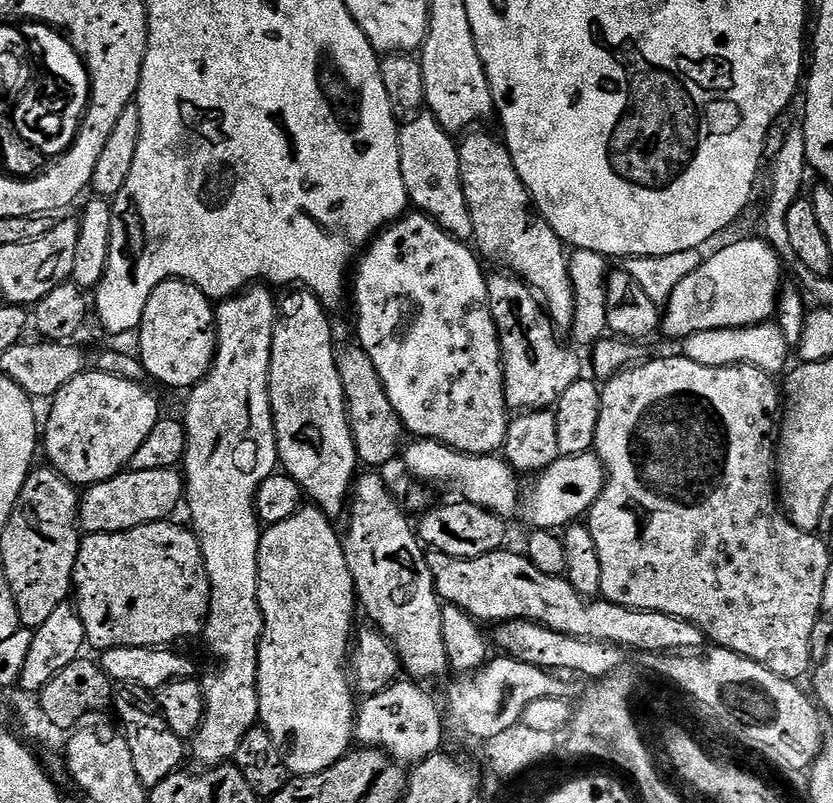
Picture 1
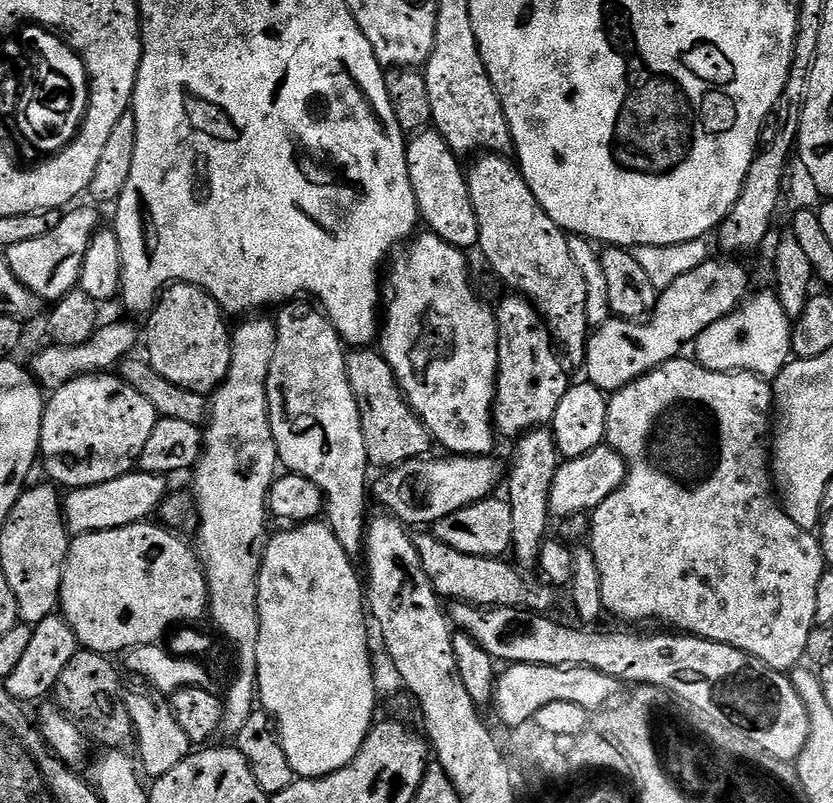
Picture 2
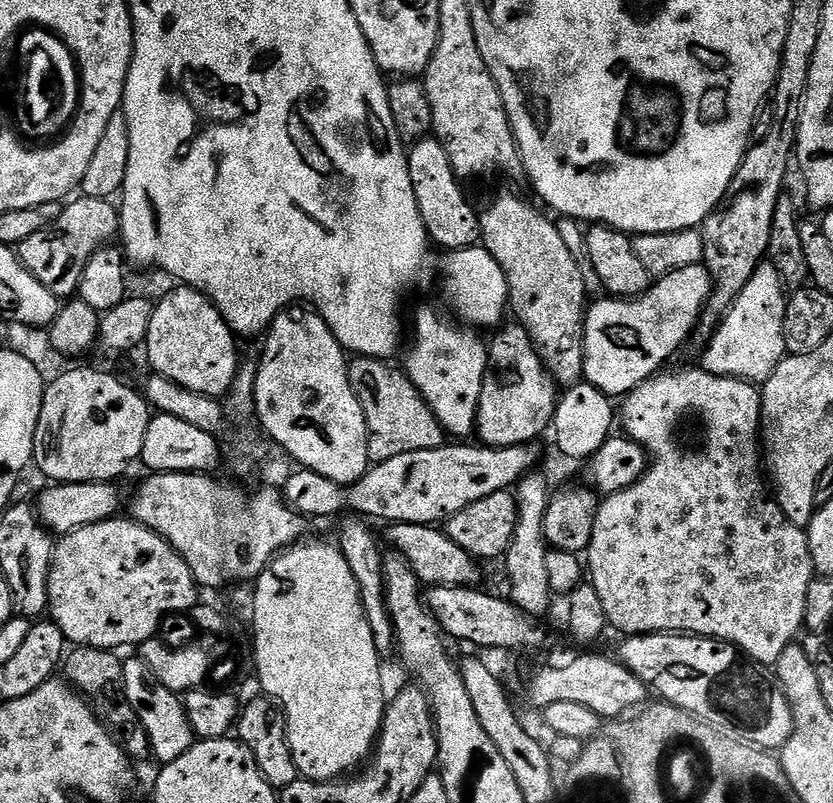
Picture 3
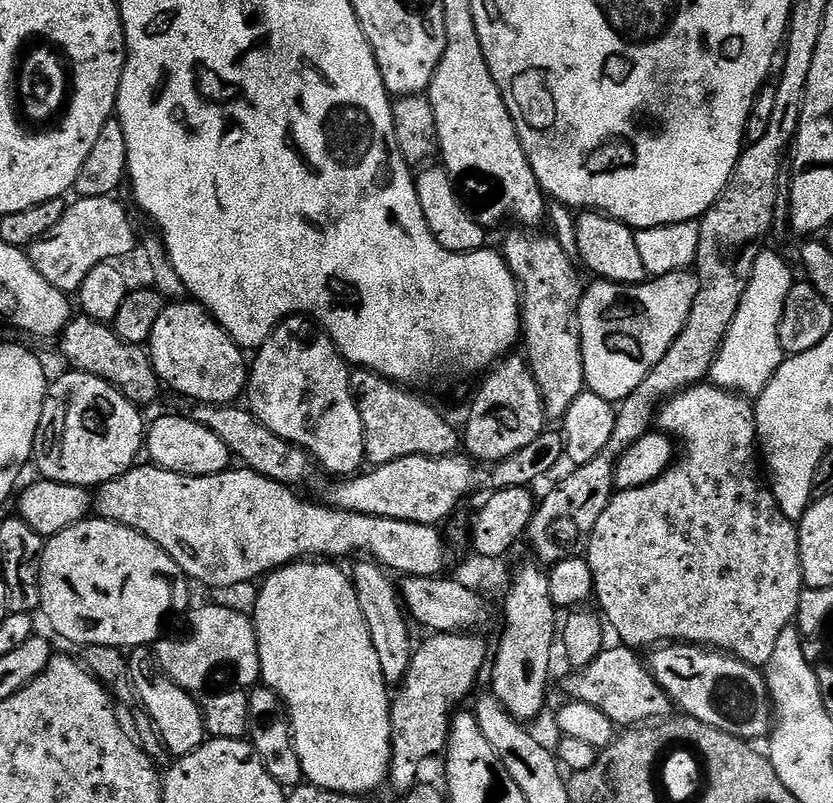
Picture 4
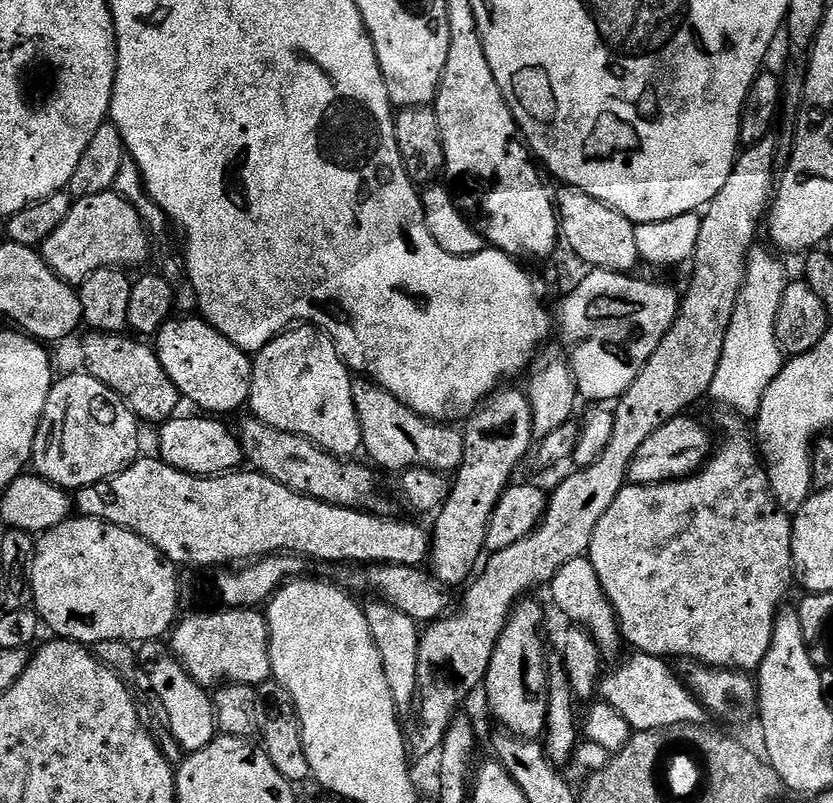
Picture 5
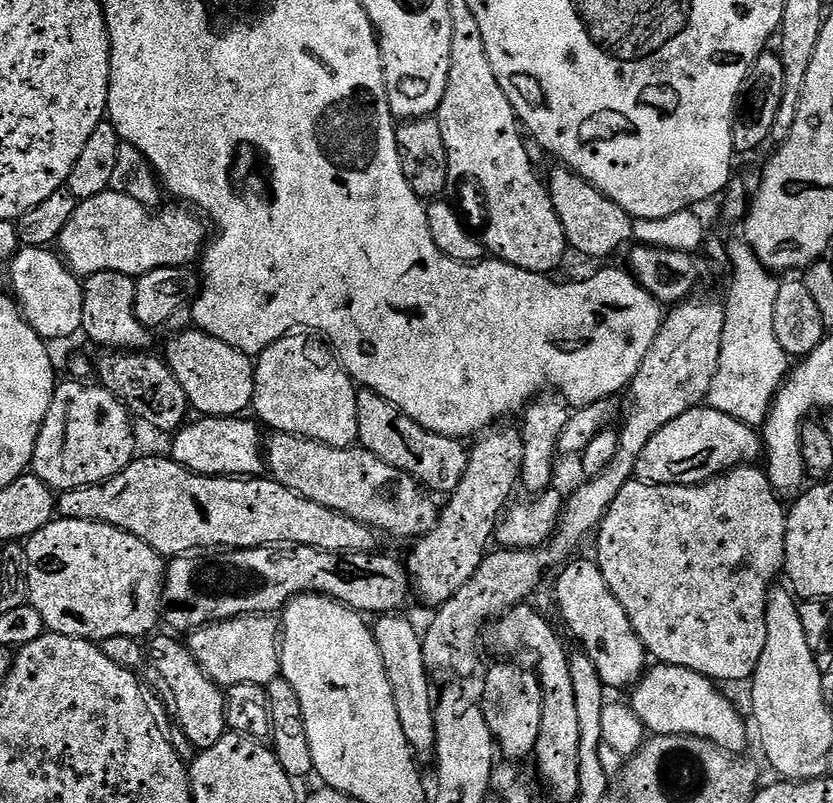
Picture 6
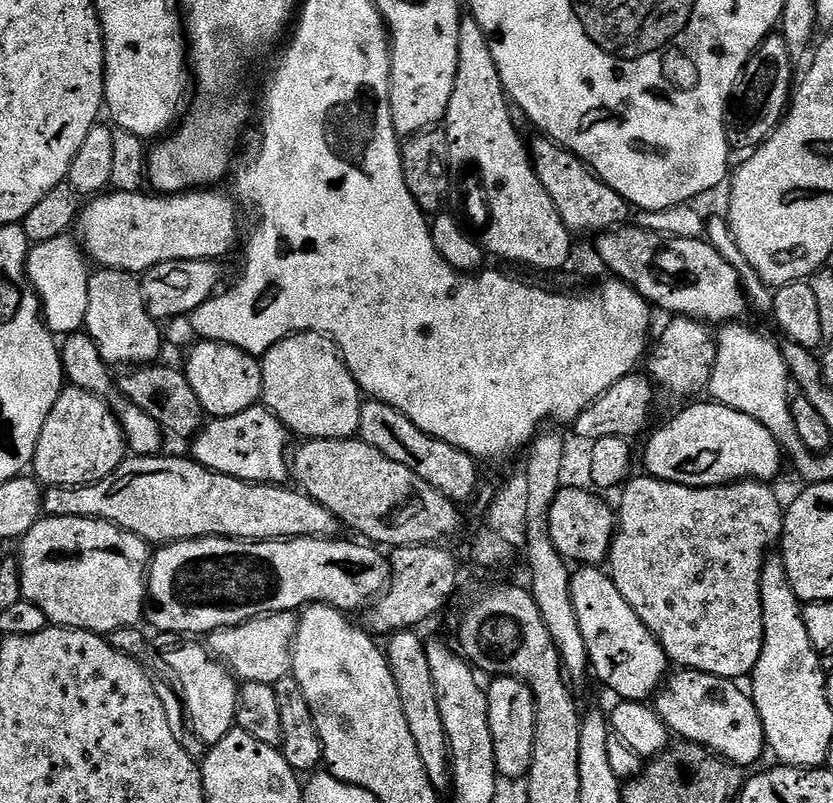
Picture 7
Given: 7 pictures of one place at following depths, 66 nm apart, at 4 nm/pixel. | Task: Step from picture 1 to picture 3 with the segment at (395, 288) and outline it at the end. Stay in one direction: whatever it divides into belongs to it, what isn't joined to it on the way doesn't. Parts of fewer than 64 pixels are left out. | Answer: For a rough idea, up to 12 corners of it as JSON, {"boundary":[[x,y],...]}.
{"boundary":[[417,310],[402,368],[468,438],[489,366],[479,331]]}

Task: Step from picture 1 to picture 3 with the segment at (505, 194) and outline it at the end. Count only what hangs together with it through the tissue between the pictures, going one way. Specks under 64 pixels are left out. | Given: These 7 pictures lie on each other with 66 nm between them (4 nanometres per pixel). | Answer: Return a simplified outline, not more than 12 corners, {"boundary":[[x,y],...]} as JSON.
{"boundary":[[520,196],[480,216],[510,312],[561,389],[585,379],[590,288]]}

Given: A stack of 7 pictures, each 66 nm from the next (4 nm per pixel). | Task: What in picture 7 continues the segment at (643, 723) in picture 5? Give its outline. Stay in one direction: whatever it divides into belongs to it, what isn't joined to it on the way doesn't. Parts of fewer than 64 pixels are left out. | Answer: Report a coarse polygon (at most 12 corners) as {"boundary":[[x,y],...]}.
{"boundary":[[680,670],[654,711],[669,733],[729,764],[766,752],[739,683]]}

